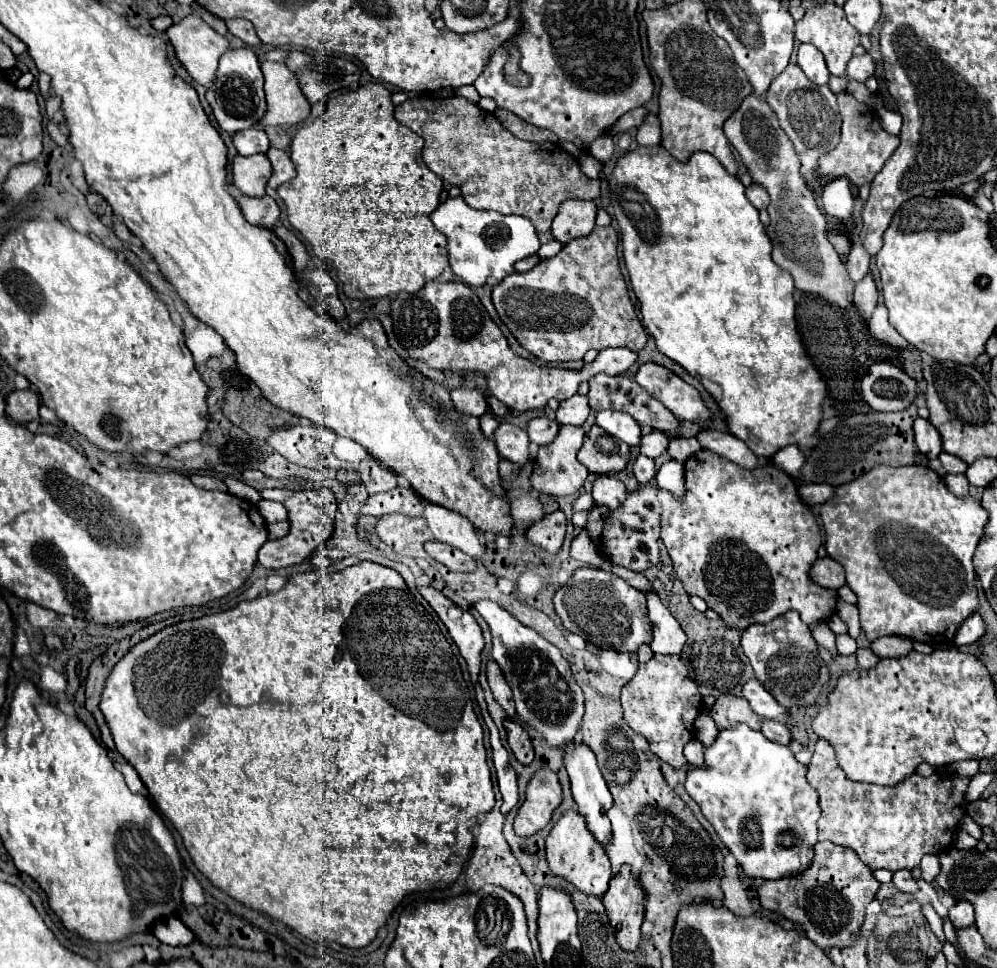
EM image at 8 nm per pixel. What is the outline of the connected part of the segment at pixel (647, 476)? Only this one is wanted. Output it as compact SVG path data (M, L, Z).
M639 455L637 461L633 463L633 473L637 477L639 483L647 483L655 477L655 465L653 465L653 459L651 457L645 457L645 455Z

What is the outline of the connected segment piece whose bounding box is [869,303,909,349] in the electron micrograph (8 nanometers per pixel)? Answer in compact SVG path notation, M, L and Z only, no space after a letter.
M877 303L871 319L869 319L869 329L871 329L871 335L897 347L897 349L905 349L909 343L895 331L895 327L889 325L887 321L887 307L883 303Z

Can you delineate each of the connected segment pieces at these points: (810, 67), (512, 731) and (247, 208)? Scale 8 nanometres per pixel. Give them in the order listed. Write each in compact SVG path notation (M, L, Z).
M811 43L799 45L799 61L797 63L809 81L813 81L817 85L825 85L829 81L829 69L825 65L823 53L817 47L813 47Z
M505 719L503 727L507 731L507 743L509 743L513 755L517 757L517 761L523 765L529 765L533 761L535 753L533 753L533 745L531 745L531 737L529 737L527 729L511 719Z
M231 183L227 185L227 191L233 195L233 199L237 201L243 217L253 223L253 225L261 225L267 229L273 229L279 221L279 207L275 203L273 197L263 195L263 197L249 197L239 193Z

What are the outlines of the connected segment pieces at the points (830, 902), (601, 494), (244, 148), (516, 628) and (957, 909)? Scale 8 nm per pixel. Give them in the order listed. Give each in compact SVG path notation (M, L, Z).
M817 843L811 869L777 881L763 881L757 887L763 909L777 911L785 919L799 923L805 937L821 949L845 949L855 945L865 919L865 907L875 899L879 881L871 869L855 857L855 851L833 843Z
M599 475L593 481L593 499L597 505L617 509L627 499L627 487L613 475Z
M243 129L233 135L233 145L239 155L253 155L253 153L267 153L269 139L263 129Z
M481 599L481 601L475 601L473 607L479 611L479 615L489 625L491 643L493 643L491 657L497 661L497 665L501 667L501 671L503 671L509 687L513 689L513 699L517 703L517 715L529 727L533 727L535 731L539 731L551 747L565 749L567 741L571 741L571 737L577 737L577 731L579 731L581 719L583 719L583 693L581 693L577 681L573 679L569 663L561 657L561 651L553 643L549 643L545 637L541 637L535 629L529 629L523 623L519 623L511 613L507 613L495 601Z
M957 901L957 903L949 909L949 921L953 923L955 929L965 929L965 927L975 925L975 915L973 915L971 903Z

